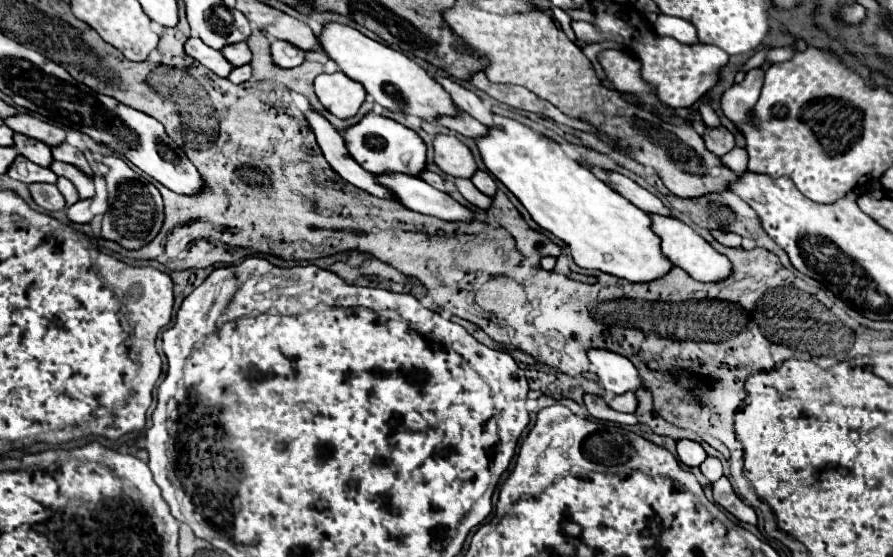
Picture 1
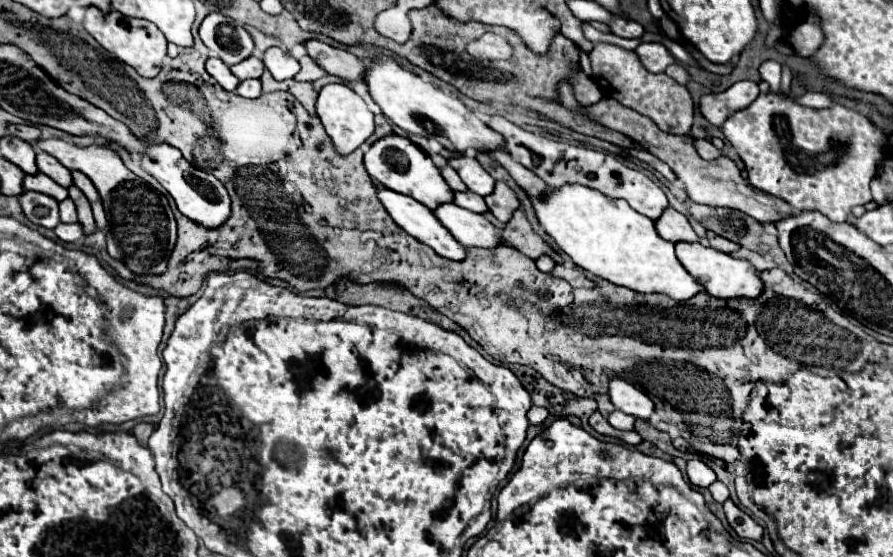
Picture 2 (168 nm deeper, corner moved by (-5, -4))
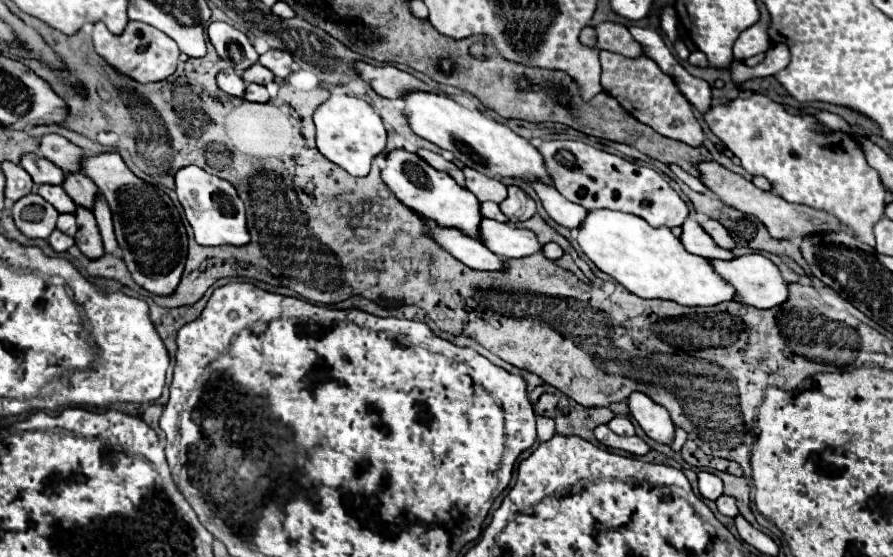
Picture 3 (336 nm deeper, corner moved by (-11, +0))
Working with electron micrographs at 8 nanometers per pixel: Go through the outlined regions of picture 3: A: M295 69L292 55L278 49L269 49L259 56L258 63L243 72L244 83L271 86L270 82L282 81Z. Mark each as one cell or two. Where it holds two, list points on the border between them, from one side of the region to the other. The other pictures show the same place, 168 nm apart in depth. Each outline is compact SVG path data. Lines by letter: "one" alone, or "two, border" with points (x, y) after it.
A: two, border (258, 63), (261, 63), (276, 80)

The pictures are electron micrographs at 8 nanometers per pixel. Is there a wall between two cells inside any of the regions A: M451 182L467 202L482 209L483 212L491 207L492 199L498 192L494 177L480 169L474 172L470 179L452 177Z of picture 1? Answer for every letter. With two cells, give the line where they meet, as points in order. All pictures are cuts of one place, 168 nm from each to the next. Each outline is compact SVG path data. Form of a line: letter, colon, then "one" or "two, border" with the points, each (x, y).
A: two, border (470, 179), (478, 189), (491, 199)

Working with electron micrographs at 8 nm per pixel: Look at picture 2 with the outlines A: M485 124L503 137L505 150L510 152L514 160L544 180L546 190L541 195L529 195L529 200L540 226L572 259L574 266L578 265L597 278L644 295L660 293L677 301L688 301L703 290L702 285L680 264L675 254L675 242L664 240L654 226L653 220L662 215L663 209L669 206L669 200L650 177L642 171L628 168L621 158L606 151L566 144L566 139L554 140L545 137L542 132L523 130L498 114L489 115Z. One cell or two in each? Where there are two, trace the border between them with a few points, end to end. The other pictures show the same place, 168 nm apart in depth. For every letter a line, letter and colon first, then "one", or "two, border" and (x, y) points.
A: two, border (547, 186), (559, 186), (566, 182), (582, 183), (606, 195), (624, 199), (652, 220)

